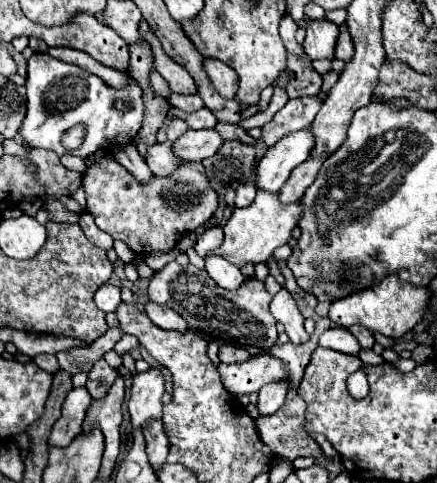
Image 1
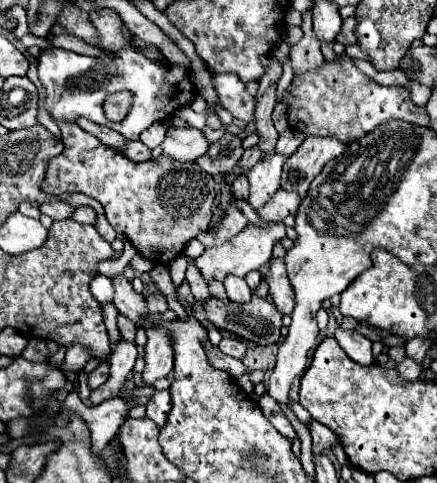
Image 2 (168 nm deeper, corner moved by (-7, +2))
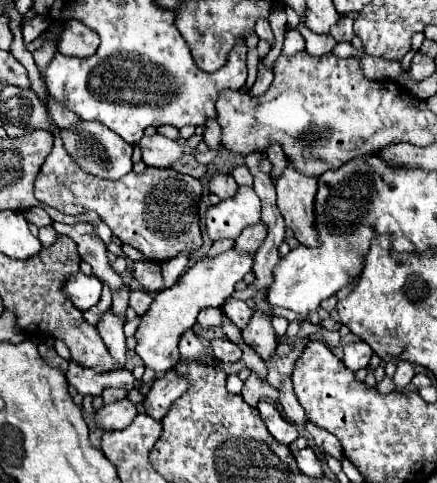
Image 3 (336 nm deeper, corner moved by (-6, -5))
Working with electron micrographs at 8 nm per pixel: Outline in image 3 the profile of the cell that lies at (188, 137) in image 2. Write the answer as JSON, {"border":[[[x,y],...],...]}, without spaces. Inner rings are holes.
{"border":[[[154,134],[154,136],[144,136],[140,140],[142,146],[142,160],[146,166],[156,166],[156,168],[170,168],[182,154],[182,146],[176,140],[170,140],[166,136]]]}

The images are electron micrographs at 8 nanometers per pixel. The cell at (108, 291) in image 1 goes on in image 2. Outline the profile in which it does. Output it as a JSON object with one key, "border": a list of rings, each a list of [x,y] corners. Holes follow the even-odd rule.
{"border":[[[97,275],[91,285],[89,285],[93,297],[99,301],[99,303],[109,303],[113,299],[113,283],[109,277],[105,275]]]}

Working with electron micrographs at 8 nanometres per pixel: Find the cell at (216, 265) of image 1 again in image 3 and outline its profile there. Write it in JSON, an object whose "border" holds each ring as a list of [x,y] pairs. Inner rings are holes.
{"border":[[[228,298],[222,306],[222,310],[226,312],[226,316],[238,326],[238,328],[244,328],[252,316],[252,308],[248,308],[248,304],[244,300],[238,300],[238,298]]]}

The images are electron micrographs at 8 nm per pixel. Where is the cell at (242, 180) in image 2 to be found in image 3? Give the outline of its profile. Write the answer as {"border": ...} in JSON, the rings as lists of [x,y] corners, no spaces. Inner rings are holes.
{"border":[[[216,174],[210,180],[210,192],[220,196],[222,200],[232,198],[236,194],[236,190],[238,190],[238,182],[230,174]]]}

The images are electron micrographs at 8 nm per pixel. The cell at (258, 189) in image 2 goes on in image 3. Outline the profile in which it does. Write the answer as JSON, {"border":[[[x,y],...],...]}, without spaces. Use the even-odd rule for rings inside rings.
{"border":[[[240,186],[236,196],[210,206],[206,212],[206,230],[212,240],[236,238],[242,228],[260,220],[260,198],[252,186]]]}

